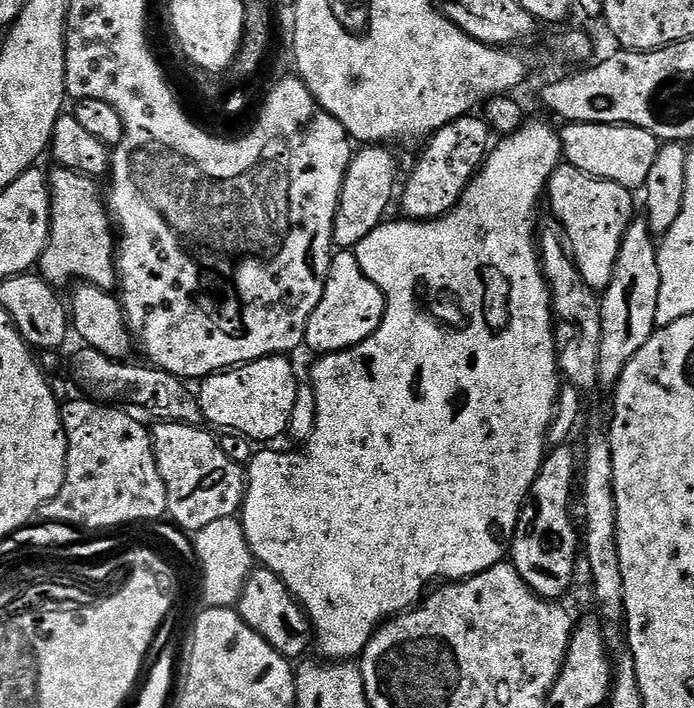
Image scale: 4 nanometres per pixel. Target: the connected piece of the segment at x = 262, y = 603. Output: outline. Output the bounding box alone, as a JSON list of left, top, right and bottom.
[238,567,314,662]

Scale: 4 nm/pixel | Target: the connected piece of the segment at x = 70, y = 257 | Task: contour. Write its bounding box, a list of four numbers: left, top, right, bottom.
[38,166,118,289]

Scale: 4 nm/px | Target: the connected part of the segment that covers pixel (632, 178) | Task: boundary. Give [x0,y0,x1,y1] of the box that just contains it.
[559,123,661,189]

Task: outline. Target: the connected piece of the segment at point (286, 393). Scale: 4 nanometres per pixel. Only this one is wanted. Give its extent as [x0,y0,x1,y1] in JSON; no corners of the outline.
[198,354,301,440]

